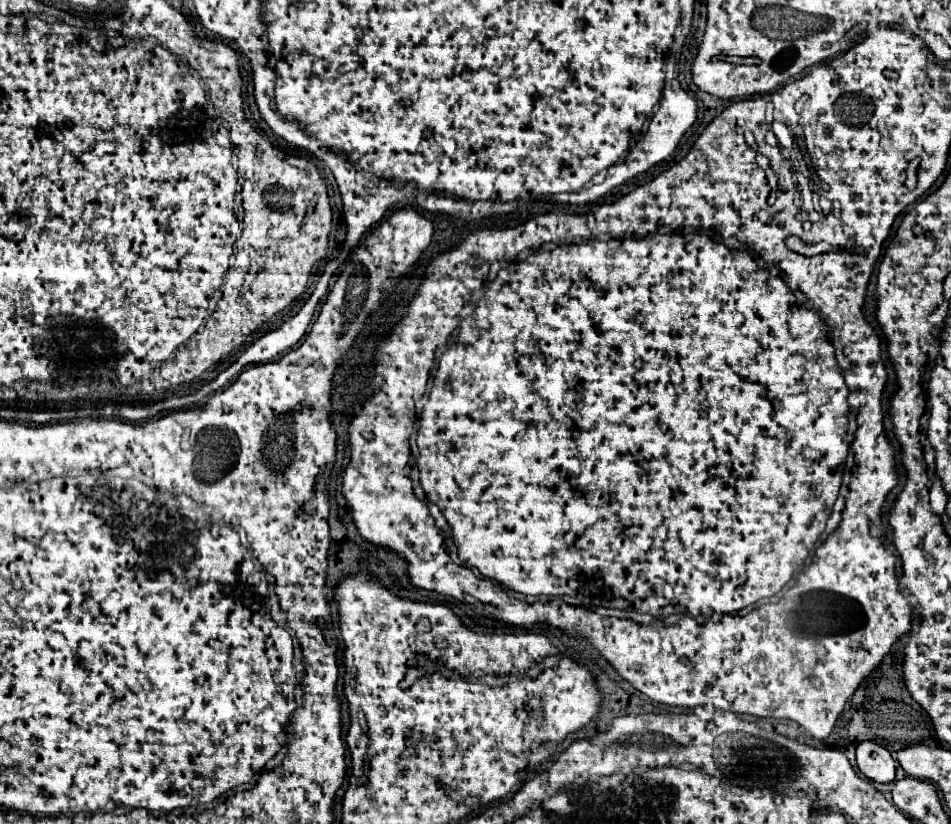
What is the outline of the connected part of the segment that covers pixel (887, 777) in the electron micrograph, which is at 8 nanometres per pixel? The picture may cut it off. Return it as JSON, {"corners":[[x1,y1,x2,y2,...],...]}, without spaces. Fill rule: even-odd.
{"corners":[[861,742,857,746,857,766,873,782,893,782,895,780,895,760,889,750,875,742]]}

